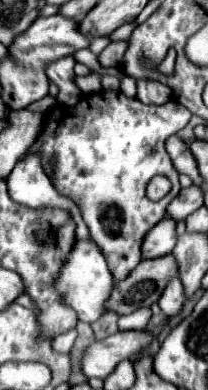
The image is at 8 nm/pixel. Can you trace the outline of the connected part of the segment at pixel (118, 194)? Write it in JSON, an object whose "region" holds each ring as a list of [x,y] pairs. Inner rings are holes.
{"region":[[[101,90],[95,94],[81,96],[75,106],[61,106],[55,104],[45,116],[43,116],[43,130],[35,144],[19,158],[23,160],[29,154],[41,154],[41,166],[43,172],[49,176],[55,190],[73,200],[77,208],[81,210],[81,216],[89,228],[91,238],[101,248],[103,256],[107,258],[109,270],[113,278],[125,278],[137,262],[141,262],[141,238],[145,236],[145,230],[149,226],[155,226],[159,220],[165,218],[165,206],[179,194],[179,172],[173,168],[169,154],[165,150],[165,140],[173,134],[177,134],[185,124],[189,122],[191,112],[177,104],[175,100],[169,100],[167,104],[153,106],[143,104],[137,98],[127,98],[123,92],[115,90]],[[157,174],[167,176],[173,182],[171,192],[159,200],[151,202],[145,194],[145,188],[149,180]]]}

